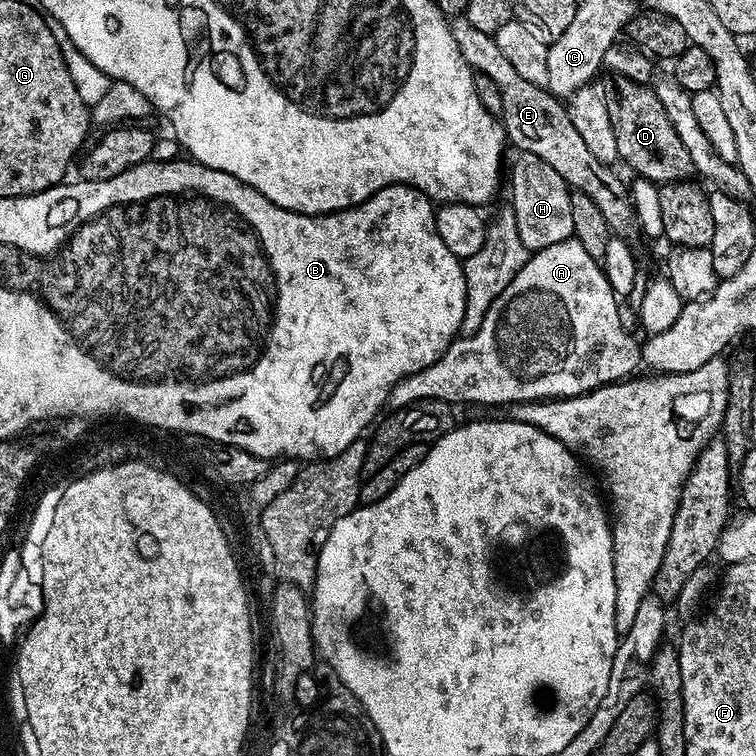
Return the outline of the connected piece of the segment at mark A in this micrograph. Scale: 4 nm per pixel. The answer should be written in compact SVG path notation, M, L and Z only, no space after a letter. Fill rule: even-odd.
M573 238L554 242L554 246L546 246L533 251L522 266L522 270L518 270L518 274L514 274L512 281L490 302L490 310L486 310L478 330L472 336L453 340L452 345L444 351L442 358L438 358L436 364L431 364L428 368L418 370L404 380L398 381L388 396L387 407L392 410L406 408L419 400L446 400L453 406L459 406L459 404L501 404L501 406L507 406L513 402L539 402L549 398L583 396L584 393L593 392L604 384L614 384L629 379L635 373L632 371L638 366L641 367L641 345L637 341L632 341L634 339L633 333L624 330L621 323L618 322L618 308L618 297L613 292L608 279L604 277L601 261L590 258L590 254L586 254L586 246L582 246L582 242Z

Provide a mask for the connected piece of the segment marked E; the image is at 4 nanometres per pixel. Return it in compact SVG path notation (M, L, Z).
M467 18L453 19L451 26L454 42L458 42L458 50L462 50L462 58L466 58L466 62L481 77L484 75L500 95L499 115L502 117L507 143L511 147L513 144L513 149L521 152L538 154L542 162L554 166L554 170L562 174L572 192L586 194L586 198L590 198L590 202L602 210L602 218L606 218L609 229L617 237L627 237L632 224L634 228L634 209L626 184L612 173L613 169L609 165L598 162L598 158L590 154L586 142L582 142L578 130L574 130L574 122L570 122L567 107L547 88L526 82L514 70L514 66L510 66L510 62L502 55L502 50L498 50L498 42L493 33L470 26Z

